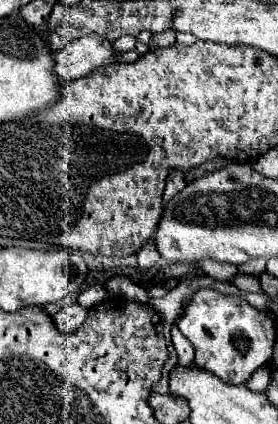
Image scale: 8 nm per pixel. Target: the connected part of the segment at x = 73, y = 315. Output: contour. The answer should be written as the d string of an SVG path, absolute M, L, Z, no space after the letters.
M71 304L57 314L55 324L63 334L71 334L85 322L85 318L87 318L87 310L81 308L79 304Z

